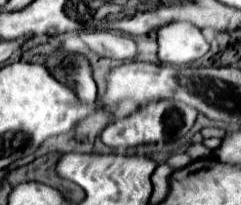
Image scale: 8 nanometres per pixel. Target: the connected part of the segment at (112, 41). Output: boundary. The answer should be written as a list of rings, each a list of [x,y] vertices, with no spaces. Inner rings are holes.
[[[80,32],[80,38],[90,50],[96,50],[100,56],[118,60],[136,56],[136,42],[126,36],[118,36],[112,32]]]

